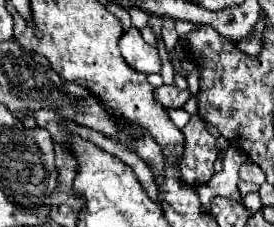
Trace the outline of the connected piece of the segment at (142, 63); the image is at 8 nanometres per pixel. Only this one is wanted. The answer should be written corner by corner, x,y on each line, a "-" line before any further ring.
137,28
127,30
121,40
119,40
119,48
123,58
127,60
127,64
143,74
153,74
153,72
161,72
161,58
157,48
149,46
143,38
141,32

